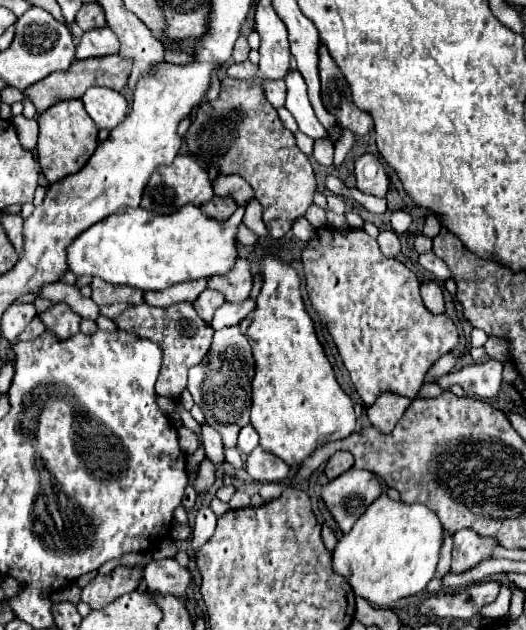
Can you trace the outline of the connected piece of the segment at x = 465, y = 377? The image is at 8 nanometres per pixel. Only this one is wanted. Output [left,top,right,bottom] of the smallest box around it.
[433,358,503,398]

